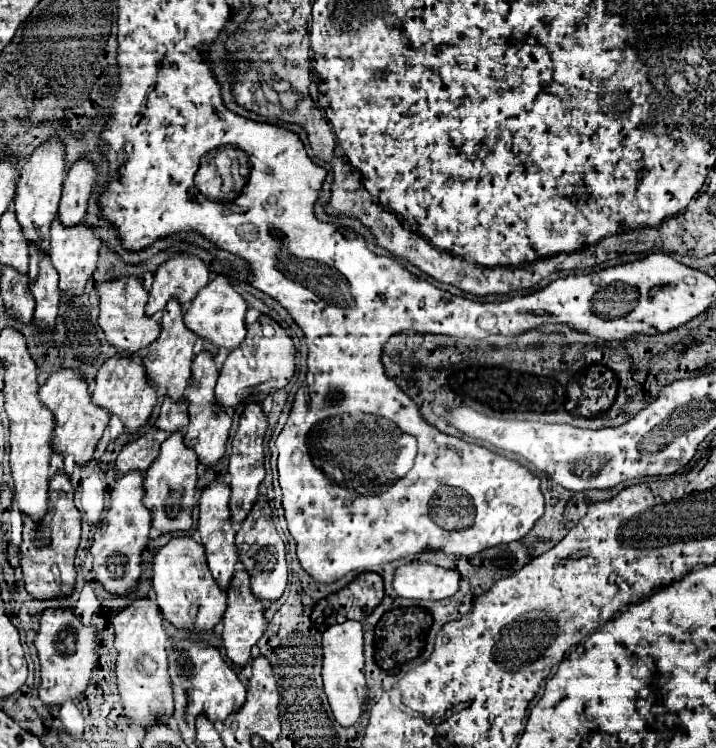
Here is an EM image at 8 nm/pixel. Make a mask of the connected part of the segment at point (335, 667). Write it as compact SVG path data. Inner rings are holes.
M346 620L330 626L322 634L322 680L328 704L340 726L354 726L364 710L366 702L366 678L364 678L364 654L362 654L362 624Z

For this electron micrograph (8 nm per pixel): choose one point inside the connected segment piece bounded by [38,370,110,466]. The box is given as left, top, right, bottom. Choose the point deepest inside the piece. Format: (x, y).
(79, 424)

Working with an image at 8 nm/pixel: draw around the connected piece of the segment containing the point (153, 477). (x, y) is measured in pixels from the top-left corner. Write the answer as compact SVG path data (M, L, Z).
M170 434L160 448L160 456L144 474L144 506L152 512L152 526L160 534L180 534L192 526L192 510L196 496L196 466L198 458L192 448L186 448L182 434Z

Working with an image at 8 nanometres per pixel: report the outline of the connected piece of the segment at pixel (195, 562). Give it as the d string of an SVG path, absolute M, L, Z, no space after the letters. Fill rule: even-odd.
M172 538L164 548L156 552L152 586L162 616L178 630L204 634L208 630L214 630L224 616L226 592L220 590L216 580L212 578L206 564L204 548L194 538Z

